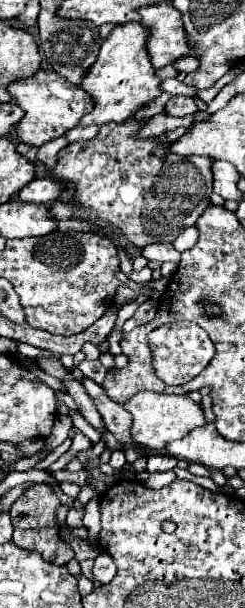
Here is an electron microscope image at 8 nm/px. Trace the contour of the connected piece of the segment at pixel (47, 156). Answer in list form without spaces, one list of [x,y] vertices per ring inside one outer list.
[[[61,137],[61,139],[53,139],[53,141],[49,141],[49,143],[45,143],[45,145],[41,145],[41,147],[39,147],[37,159],[39,159],[41,163],[45,163],[47,167],[53,167],[53,165],[57,165],[57,159],[59,159],[59,151],[63,151],[67,145],[69,145],[67,137]]]

